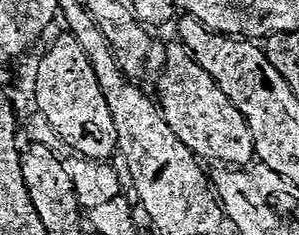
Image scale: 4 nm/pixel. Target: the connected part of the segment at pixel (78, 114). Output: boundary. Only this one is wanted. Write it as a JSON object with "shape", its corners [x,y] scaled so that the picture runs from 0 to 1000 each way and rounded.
{"shape":[[[207,136],[157,196],[157,217],[117,281],[117,451],[127,481],[177,528],[177,562],[237,638],[288,672],[368,677],[391,638],[391,562],[378,545],[378,494],[365,494],[365,443],[338,409],[338,357],[298,272],[298,238],[258,187],[234,136]]]}

